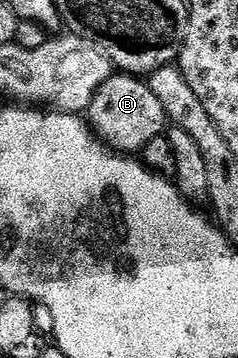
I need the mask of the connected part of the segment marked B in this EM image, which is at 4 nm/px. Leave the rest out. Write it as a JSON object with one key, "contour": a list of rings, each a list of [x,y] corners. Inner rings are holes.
{"contour":[[[111,74],[100,86],[88,109],[88,123],[94,135],[119,154],[138,154],[168,128],[165,110],[149,83],[129,74]]]}

